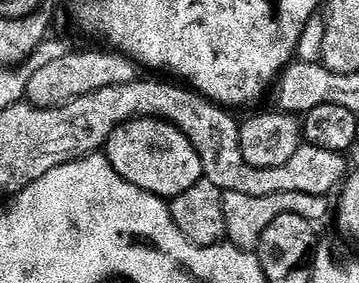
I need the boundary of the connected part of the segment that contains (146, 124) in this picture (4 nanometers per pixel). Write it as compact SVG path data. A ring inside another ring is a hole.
M136 118L132 122L114 128L108 137L106 161L129 186L137 186L165 200L176 198L182 192L194 188L204 178L202 160L194 152L194 144L176 126L161 118Z

